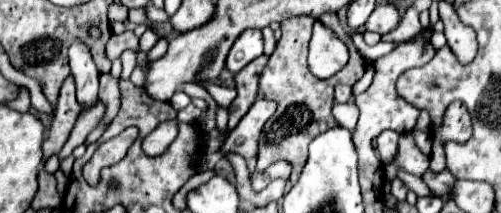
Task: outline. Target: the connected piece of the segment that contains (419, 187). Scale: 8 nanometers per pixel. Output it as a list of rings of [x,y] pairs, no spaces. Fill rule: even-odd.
[[[398,169],[398,175],[396,175],[408,189],[412,189],[418,197],[424,197],[424,195],[432,195],[432,191],[426,187],[426,183],[420,179],[420,177],[414,177],[410,173],[406,173],[404,169]]]

